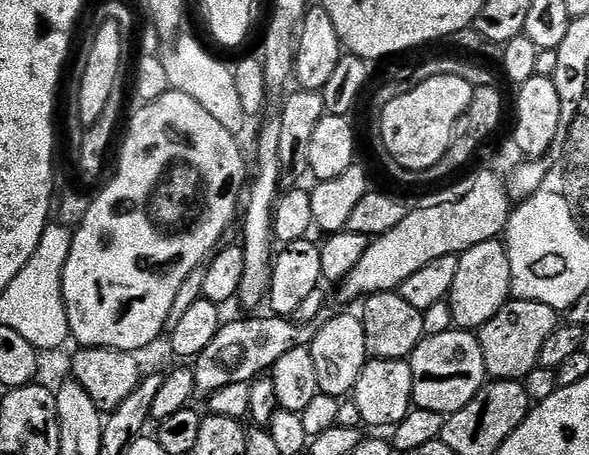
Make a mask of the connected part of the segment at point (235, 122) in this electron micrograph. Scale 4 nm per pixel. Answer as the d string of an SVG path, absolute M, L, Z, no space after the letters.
M187 32L181 33L175 42L176 47L173 48L172 55L167 56L165 61L171 89L198 100L198 104L202 104L202 108L206 108L206 112L210 112L210 116L214 116L214 120L218 120L218 124L226 128L226 132L243 135L246 115L242 100L238 97L238 84L233 67L219 62L198 39L191 38Z

